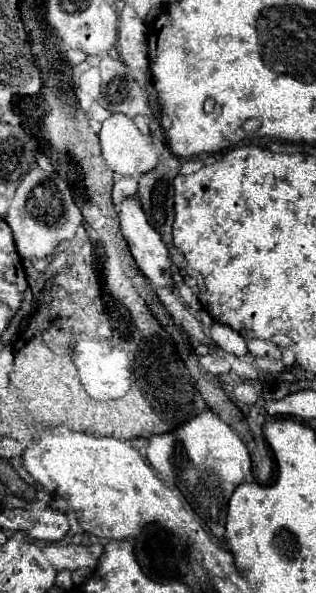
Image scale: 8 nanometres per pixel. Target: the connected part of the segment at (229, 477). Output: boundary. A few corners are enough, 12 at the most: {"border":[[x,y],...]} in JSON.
{"border":[[210,409],[156,433],[146,461],[224,537],[250,455]]}

